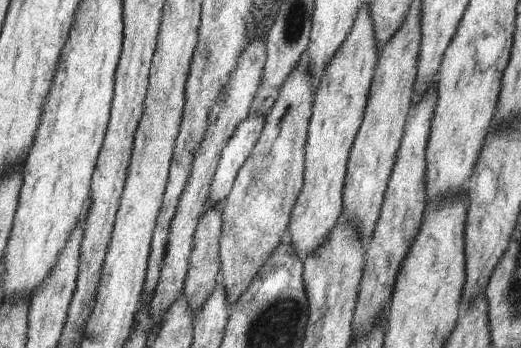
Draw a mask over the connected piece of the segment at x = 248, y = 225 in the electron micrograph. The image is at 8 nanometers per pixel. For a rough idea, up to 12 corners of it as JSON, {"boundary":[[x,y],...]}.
{"boundary":[[304,57],[223,203],[236,305],[288,236],[318,88]]}

